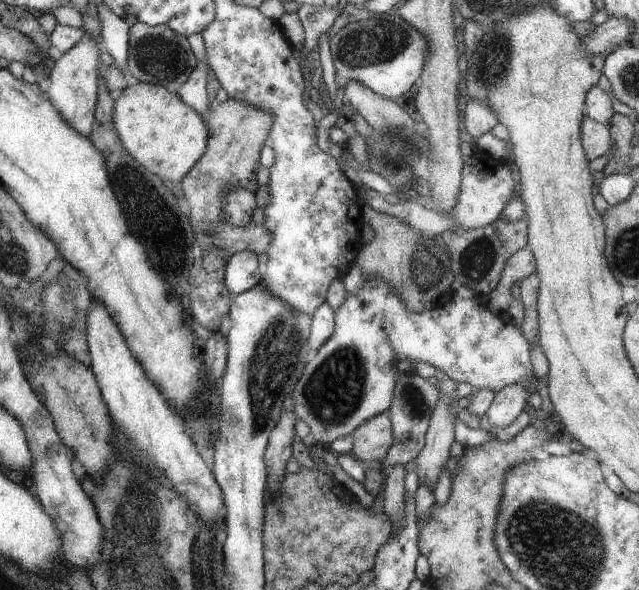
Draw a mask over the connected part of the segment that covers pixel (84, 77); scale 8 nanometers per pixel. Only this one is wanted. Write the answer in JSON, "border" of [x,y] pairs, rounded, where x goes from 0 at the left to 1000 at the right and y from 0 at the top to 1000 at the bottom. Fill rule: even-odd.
{"border":[[[133,59],[117,80],[86,102],[77,129],[80,144],[72,158],[80,178],[99,198],[99,205],[130,232],[138,232],[149,202],[147,192],[155,168],[152,164],[155,110],[163,88],[160,69],[149,69],[146,63]]]}

